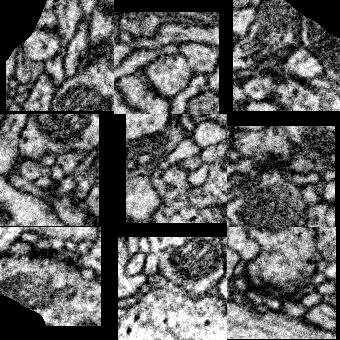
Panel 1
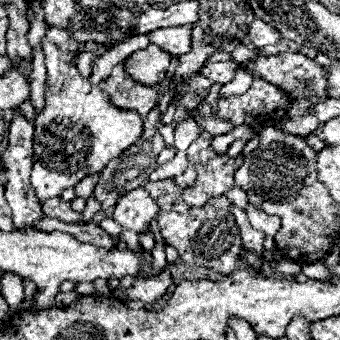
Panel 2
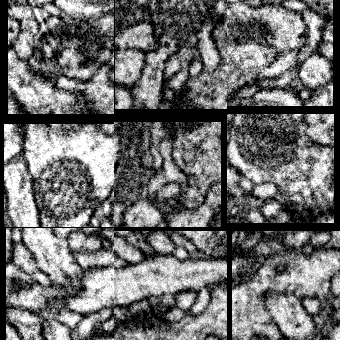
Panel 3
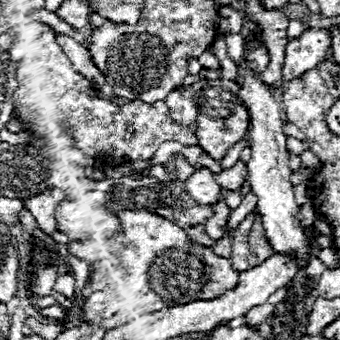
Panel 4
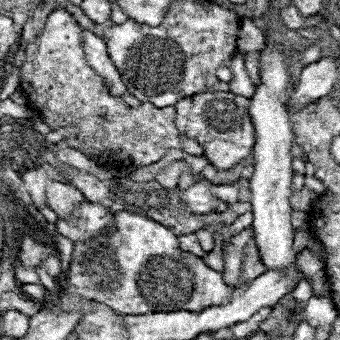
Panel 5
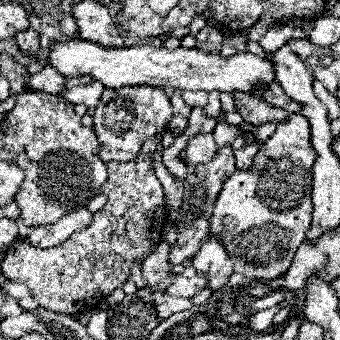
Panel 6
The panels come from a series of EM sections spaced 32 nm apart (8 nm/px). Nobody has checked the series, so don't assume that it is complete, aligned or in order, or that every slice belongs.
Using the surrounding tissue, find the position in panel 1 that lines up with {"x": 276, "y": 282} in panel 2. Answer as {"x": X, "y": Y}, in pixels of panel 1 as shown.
{"x": 235, "y": 306}

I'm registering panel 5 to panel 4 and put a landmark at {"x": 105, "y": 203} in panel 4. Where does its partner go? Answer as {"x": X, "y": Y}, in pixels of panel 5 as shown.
{"x": 105, "y": 200}

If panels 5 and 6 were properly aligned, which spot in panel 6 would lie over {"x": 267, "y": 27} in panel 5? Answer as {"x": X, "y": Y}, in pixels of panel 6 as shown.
{"x": 35, "y": 63}

